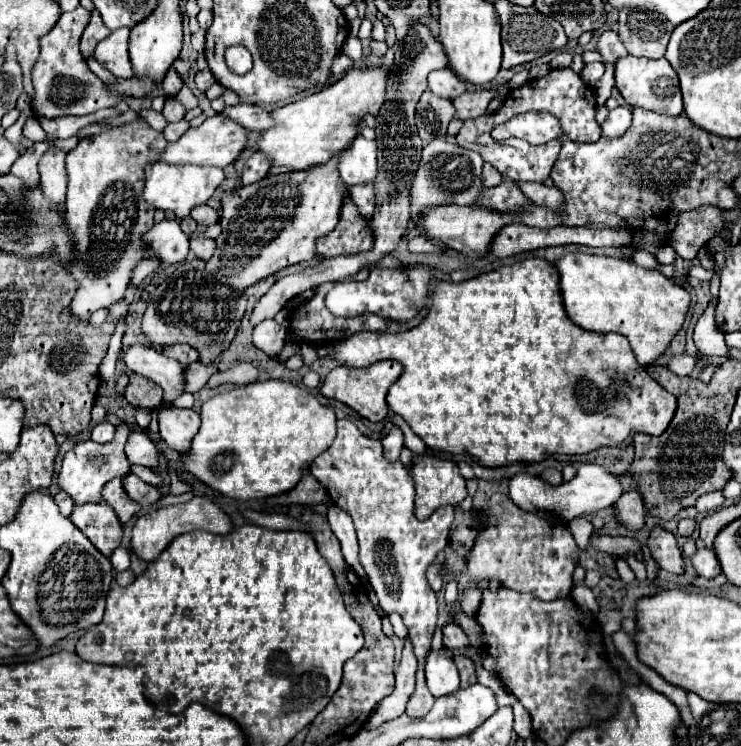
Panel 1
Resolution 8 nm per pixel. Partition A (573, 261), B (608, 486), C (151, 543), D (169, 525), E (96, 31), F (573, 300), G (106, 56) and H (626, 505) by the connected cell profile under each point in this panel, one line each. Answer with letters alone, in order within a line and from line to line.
A F
B
C D
E
G
H

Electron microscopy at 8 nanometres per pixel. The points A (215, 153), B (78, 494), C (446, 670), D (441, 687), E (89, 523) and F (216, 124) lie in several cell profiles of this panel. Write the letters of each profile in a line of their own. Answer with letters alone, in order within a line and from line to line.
A F
B
C D
E

